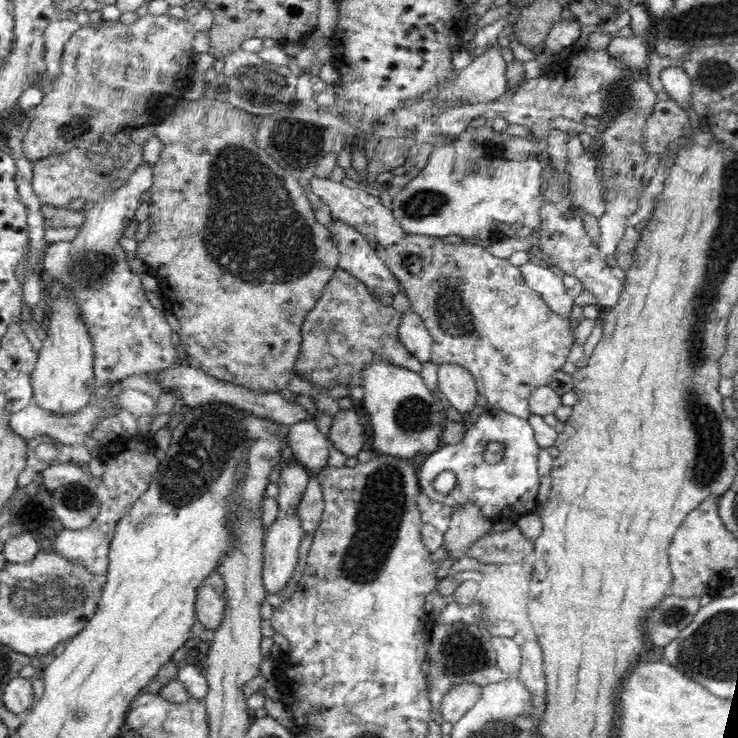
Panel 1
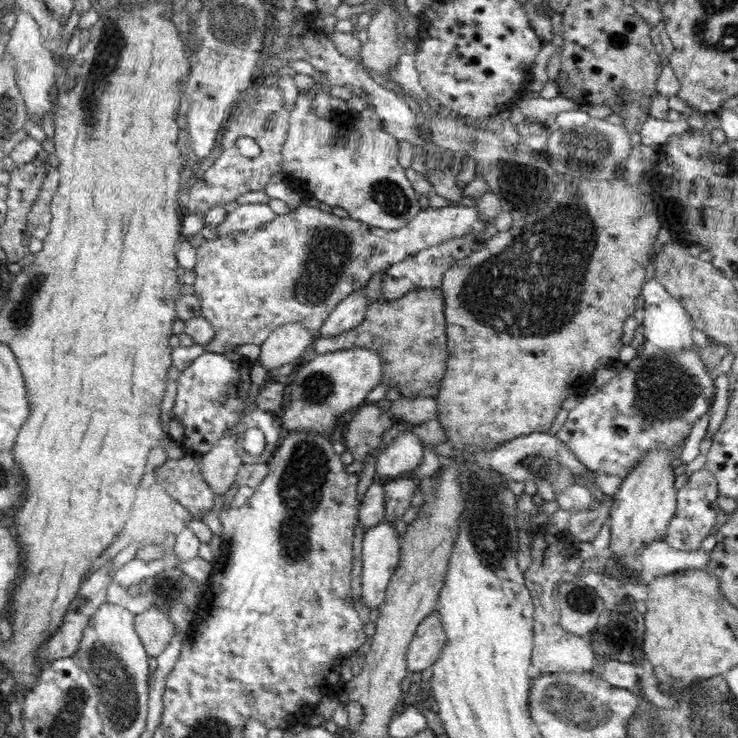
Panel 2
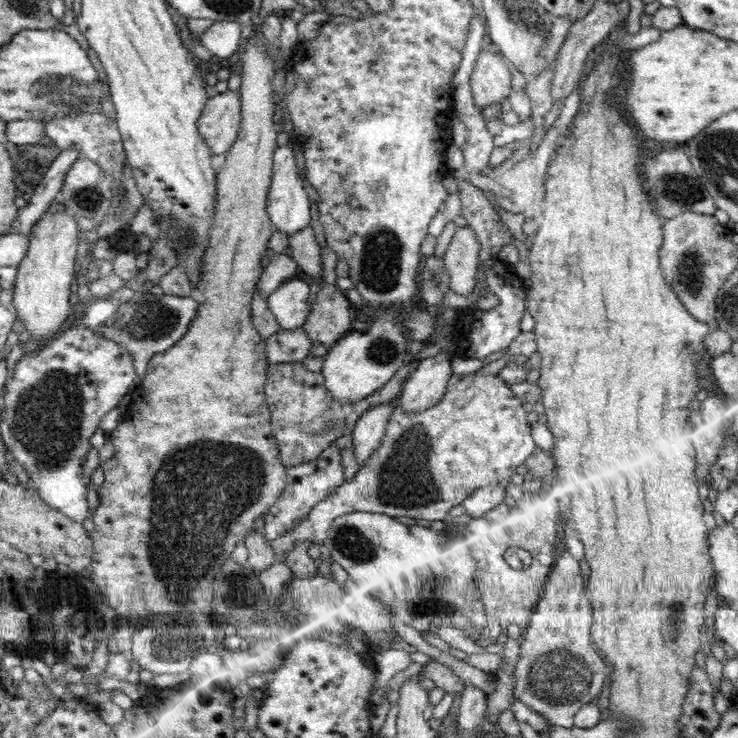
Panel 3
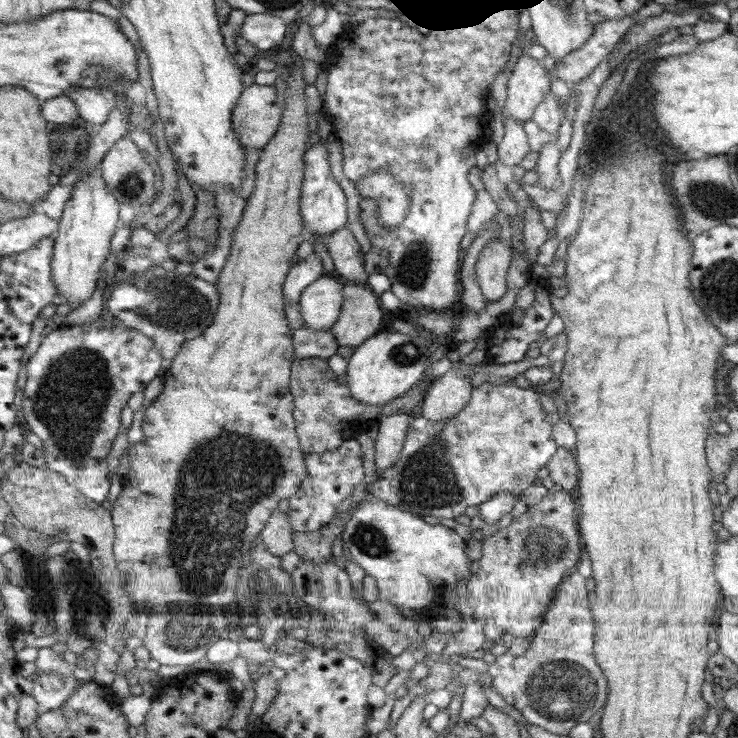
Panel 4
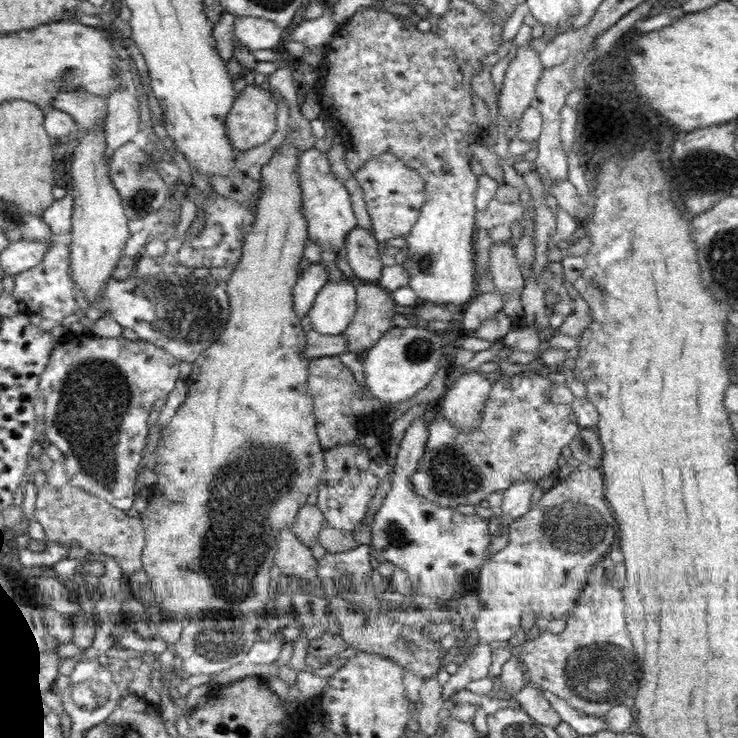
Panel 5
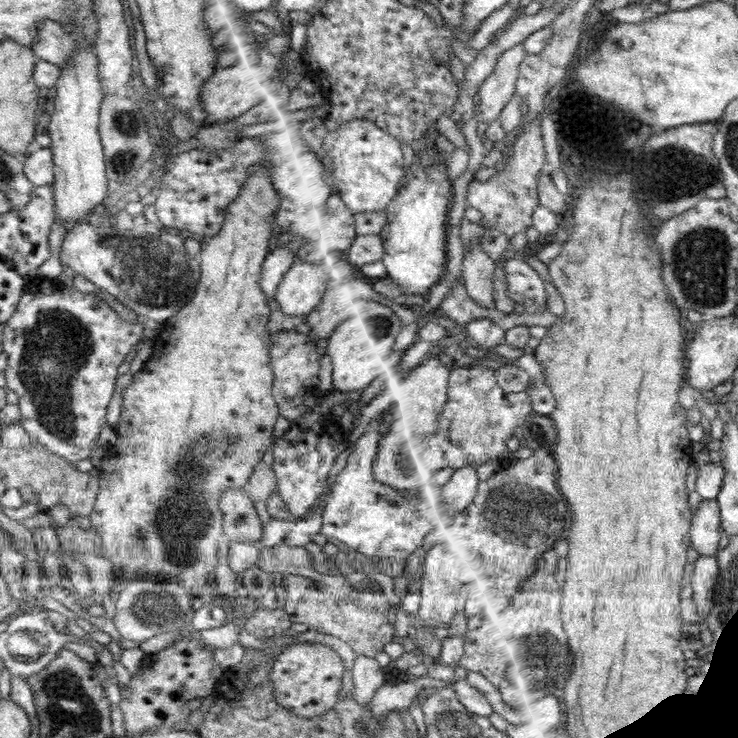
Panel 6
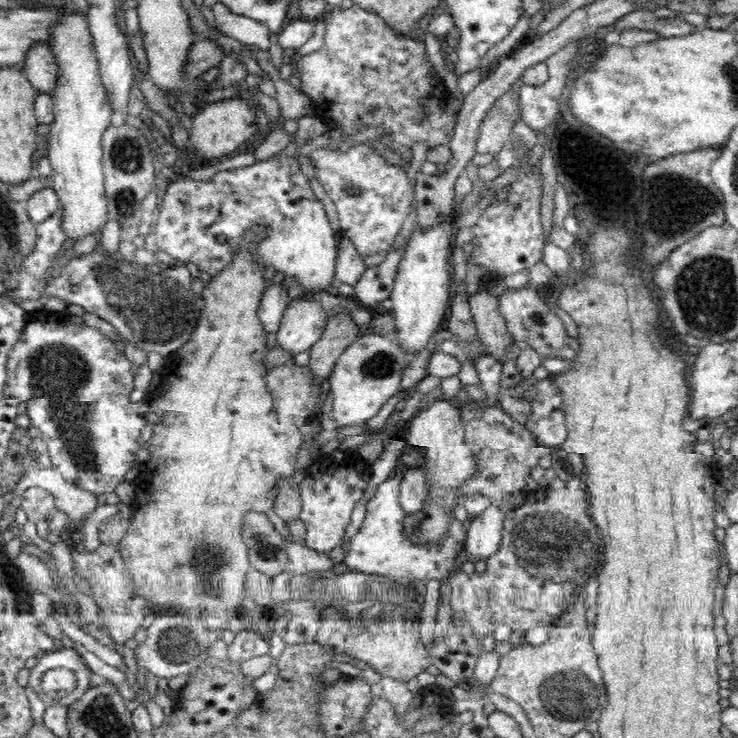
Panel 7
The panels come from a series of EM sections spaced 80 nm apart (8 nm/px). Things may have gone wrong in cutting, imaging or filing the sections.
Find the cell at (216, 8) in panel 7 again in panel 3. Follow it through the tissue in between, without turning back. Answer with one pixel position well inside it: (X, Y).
(221, 39)

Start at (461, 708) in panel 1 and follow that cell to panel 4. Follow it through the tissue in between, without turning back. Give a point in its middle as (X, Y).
(529, 84)

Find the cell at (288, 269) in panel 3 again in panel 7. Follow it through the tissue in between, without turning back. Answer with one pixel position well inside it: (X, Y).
(275, 301)

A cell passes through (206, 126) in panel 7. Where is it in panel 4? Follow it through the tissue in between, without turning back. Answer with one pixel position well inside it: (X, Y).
(257, 115)

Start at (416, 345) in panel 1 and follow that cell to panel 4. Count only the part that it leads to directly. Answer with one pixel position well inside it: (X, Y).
(392, 430)

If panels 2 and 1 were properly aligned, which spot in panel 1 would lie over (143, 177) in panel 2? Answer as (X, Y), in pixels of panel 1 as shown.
(652, 283)

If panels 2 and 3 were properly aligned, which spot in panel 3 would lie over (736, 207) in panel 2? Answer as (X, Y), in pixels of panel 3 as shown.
(19, 613)

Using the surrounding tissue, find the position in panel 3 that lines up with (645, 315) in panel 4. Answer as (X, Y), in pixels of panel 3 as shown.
(614, 306)

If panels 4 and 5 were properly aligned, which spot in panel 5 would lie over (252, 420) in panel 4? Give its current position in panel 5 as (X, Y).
(274, 421)

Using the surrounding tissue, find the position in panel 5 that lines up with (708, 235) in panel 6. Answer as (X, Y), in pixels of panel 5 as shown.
(735, 234)

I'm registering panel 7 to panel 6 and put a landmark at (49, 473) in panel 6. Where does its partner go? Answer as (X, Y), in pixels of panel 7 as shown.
(76, 509)

